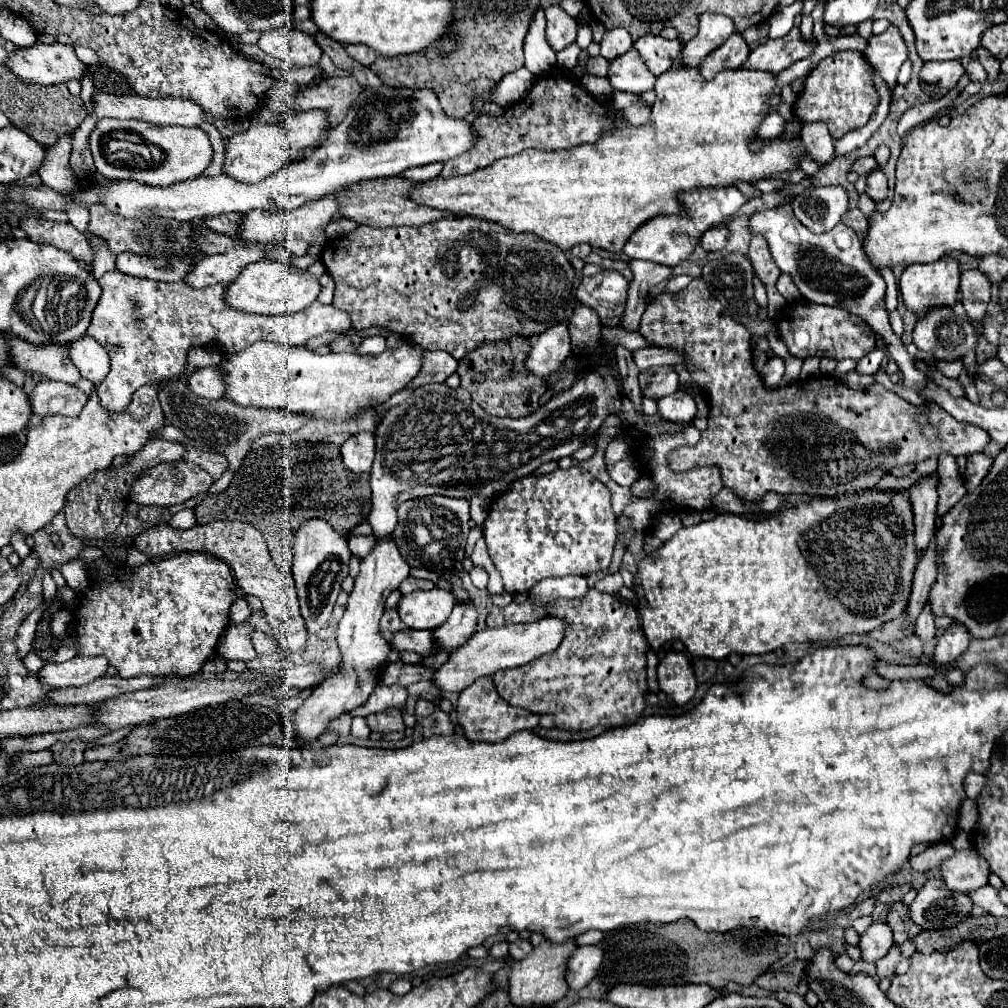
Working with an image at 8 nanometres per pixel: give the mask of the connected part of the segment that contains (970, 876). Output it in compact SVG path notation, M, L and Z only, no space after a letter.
M965 849L965 851L957 851L951 859L943 861L941 873L945 885L951 891L969 895L989 883L991 869L975 849Z

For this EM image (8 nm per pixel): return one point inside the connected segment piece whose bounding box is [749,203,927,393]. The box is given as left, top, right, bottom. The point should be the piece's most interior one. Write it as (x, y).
(830, 269)

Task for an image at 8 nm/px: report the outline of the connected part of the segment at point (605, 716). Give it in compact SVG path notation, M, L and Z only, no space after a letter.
M591 587L583 599L561 599L547 607L535 607L531 601L493 607L487 625L503 627L511 623L530 623L543 615L567 619L569 629L561 645L539 661L509 671L497 671L493 681L499 695L513 707L523 707L533 713L553 713L555 723L565 729L591 729L595 725L617 727L633 723L645 709L645 653L649 649L647 639L639 629L637 609L629 603L621 603L615 595Z

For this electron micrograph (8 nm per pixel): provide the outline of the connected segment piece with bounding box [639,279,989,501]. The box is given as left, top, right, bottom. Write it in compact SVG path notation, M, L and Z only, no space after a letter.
M693 279L679 293L659 293L645 309L639 333L651 343L683 355L683 363L691 375L691 381L709 401L709 425L701 433L701 441L695 447L677 447L671 451L667 461L669 469L673 473L687 473L695 467L719 467L723 485L747 501L757 501L767 491L807 493L813 497L859 493L873 489L879 479L889 475L889 471L895 467L907 463L917 465L943 453L953 457L981 453L989 443L989 435L981 427L959 423L937 403L925 403L921 409L877 383L873 383L871 389L855 391L839 379L817 375L815 381L809 379L801 381L801 385L793 383L779 387L775 393L767 391L757 369L753 367L749 331L741 323L733 321L723 305L709 293L703 279Z

